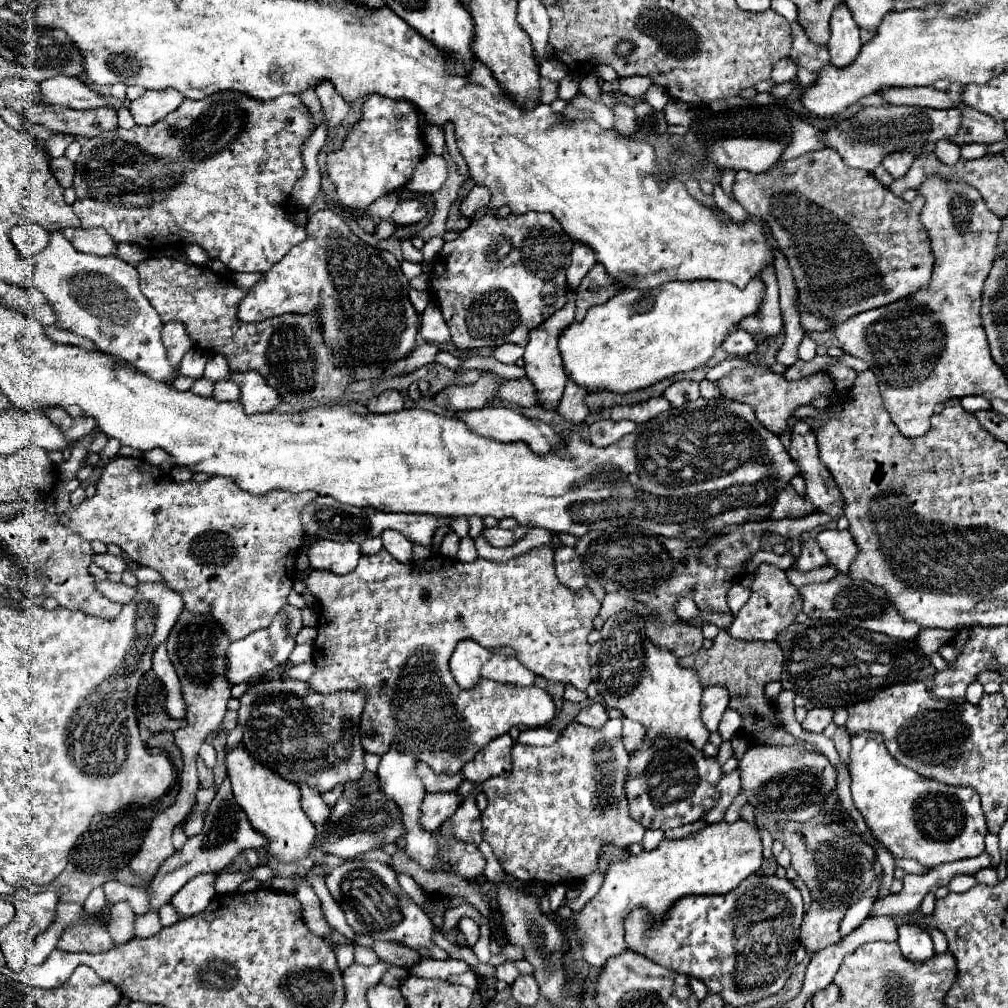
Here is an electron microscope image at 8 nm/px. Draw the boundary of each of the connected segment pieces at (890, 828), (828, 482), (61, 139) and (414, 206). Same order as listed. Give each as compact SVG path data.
M856 732L850 736L850 778L852 778L852 800L862 818L866 820L872 836L884 844L884 848L896 858L914 858L928 868L936 868L944 862L962 858L974 858L984 852L984 836L988 834L986 818L980 808L980 796L974 788L940 784L938 780L924 778L918 772L898 764L884 746L882 736L876 732Z
M796 422L792 428L792 444L788 454L798 464L798 470L806 482L806 494L820 514L830 514L832 518L844 516L844 502L840 490L832 482L828 468L818 460L818 446L814 432L806 422Z
M26 124L26 126L30 128L30 132L34 132L38 138L42 138L42 142L44 142L44 146L52 158L62 156L64 150L68 148L68 144L74 142L74 136L70 136L70 134L54 134L42 126L32 126L32 124Z
M400 200L396 210L392 212L392 220L396 224L414 224L420 222L426 216L426 208L422 202L408 202L408 200Z

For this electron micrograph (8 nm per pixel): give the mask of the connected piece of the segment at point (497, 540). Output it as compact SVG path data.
M516 526L514 530L502 530L502 528L484 528L482 536L492 544L492 546L510 546L516 544L526 532L530 530L530 526Z

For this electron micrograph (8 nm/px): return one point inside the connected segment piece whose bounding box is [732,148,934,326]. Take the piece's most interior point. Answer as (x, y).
(852, 245)

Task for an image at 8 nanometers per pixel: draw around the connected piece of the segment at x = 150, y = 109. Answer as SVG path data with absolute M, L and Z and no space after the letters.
M146 90L138 100L130 102L128 110L138 126L150 126L174 112L182 100L184 96L176 90Z

